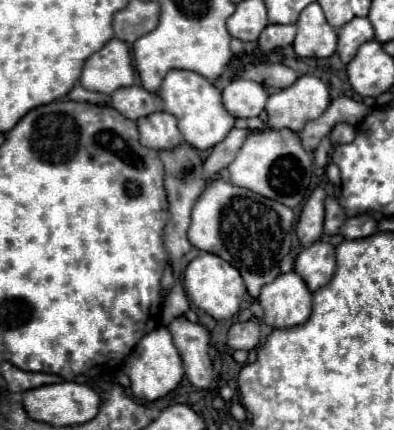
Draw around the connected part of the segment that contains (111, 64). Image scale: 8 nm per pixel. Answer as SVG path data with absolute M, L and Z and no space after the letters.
M112 38L102 50L84 64L80 86L90 92L112 94L118 88L134 84L134 68L126 42Z

